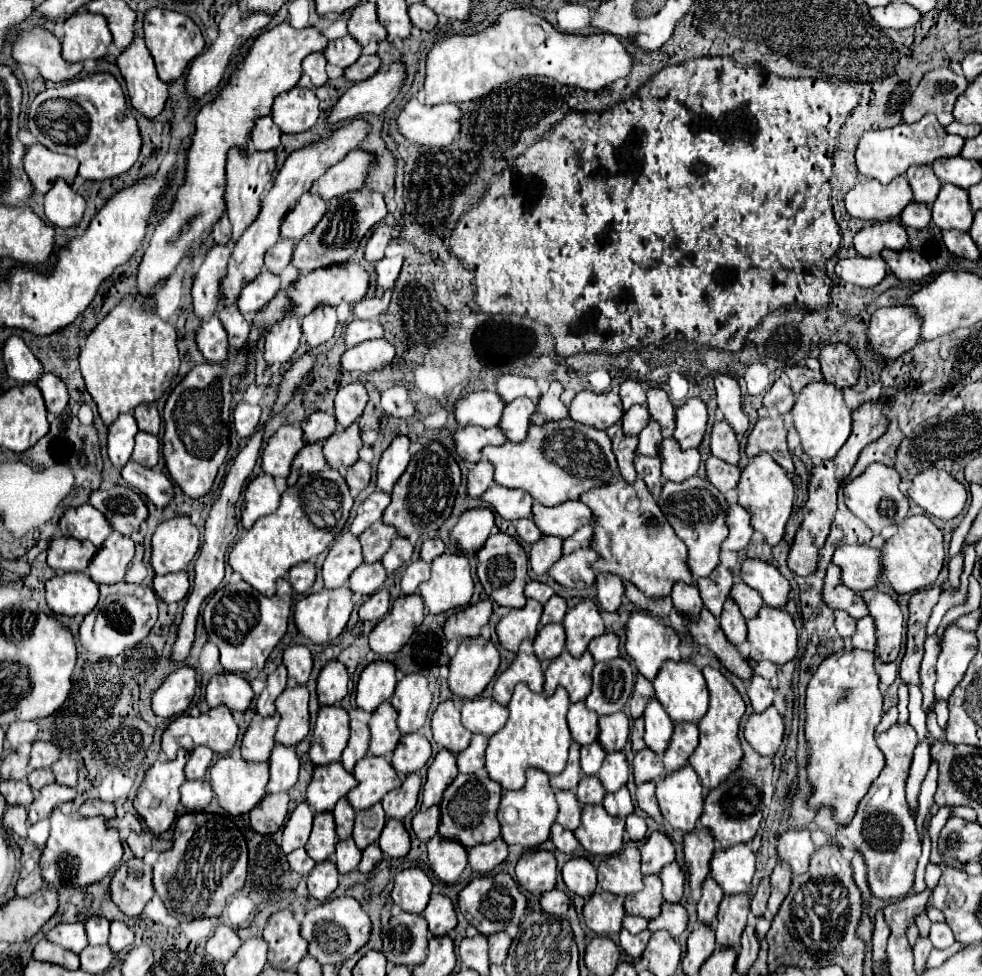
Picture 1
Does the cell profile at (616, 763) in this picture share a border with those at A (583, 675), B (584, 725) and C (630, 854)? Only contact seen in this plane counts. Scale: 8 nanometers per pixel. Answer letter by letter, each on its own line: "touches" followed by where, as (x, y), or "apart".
A: apart
B: apart
C: apart

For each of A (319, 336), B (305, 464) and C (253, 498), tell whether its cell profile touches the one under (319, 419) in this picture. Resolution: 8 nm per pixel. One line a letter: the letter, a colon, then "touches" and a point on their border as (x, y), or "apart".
A: apart
B: touches (314, 441)
C: apart

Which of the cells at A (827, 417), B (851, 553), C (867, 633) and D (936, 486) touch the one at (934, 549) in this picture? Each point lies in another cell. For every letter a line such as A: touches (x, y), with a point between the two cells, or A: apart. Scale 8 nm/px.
A: apart
B: touches (882, 565)
C: apart
D: touches (931, 516)

